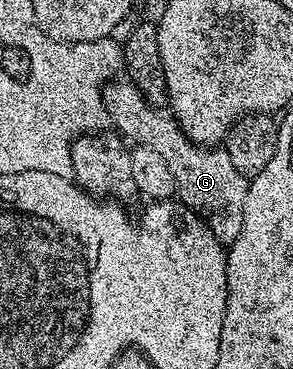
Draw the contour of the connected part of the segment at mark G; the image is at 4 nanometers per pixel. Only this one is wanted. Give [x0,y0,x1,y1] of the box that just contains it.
[104,78,249,246]

